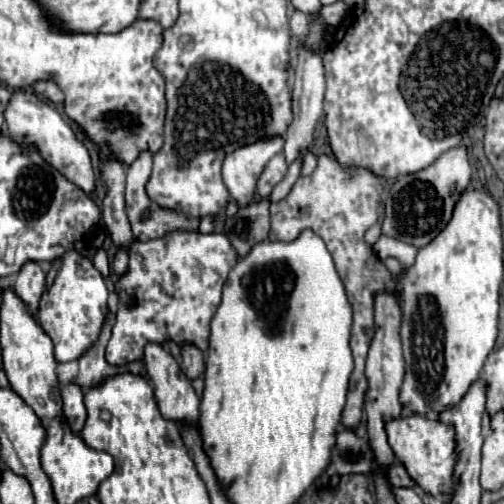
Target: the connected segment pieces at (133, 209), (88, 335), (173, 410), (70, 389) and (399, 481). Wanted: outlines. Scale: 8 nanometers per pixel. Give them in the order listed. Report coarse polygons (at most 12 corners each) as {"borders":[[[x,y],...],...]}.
{"borders":[[[151,153],[127,167],[127,215],[137,241],[197,231],[199,219],[147,197]],[[69,249],[37,321],[55,359],[79,359],[99,337],[107,287]],[[161,343],[143,363],[165,419],[197,423],[199,397]],[[63,385],[67,425],[81,433],[87,411],[79,385]],[[399,461],[387,467],[393,487],[415,487],[407,469]]]}

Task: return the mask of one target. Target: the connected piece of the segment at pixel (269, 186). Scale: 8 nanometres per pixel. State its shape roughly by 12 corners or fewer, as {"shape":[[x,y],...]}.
{"shape":[[283,153],[265,165],[257,193],[263,199],[285,177],[287,163]]}

